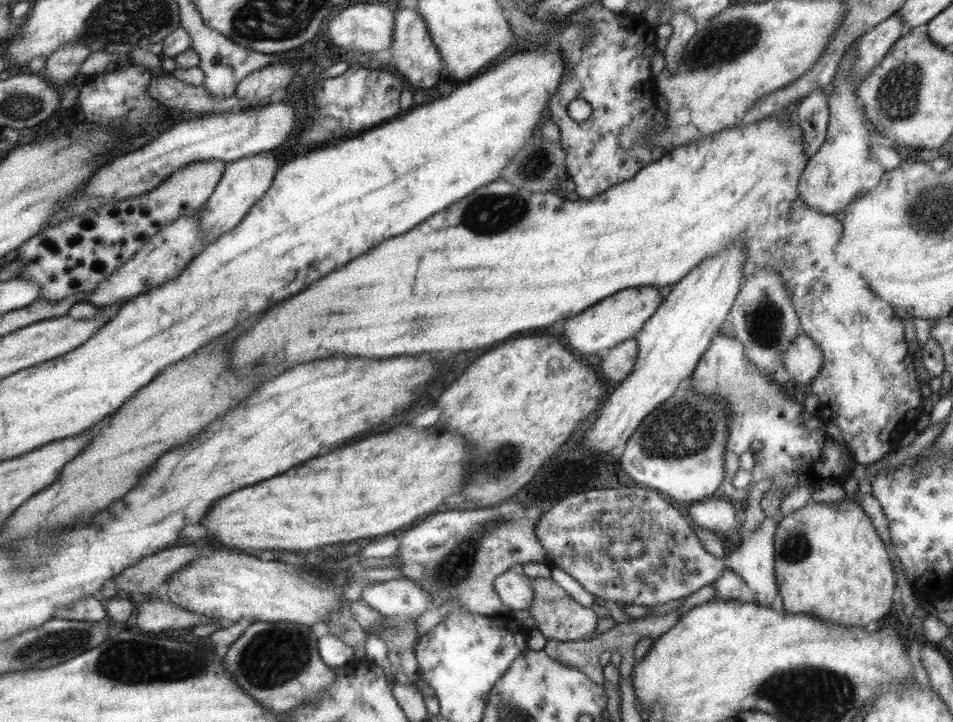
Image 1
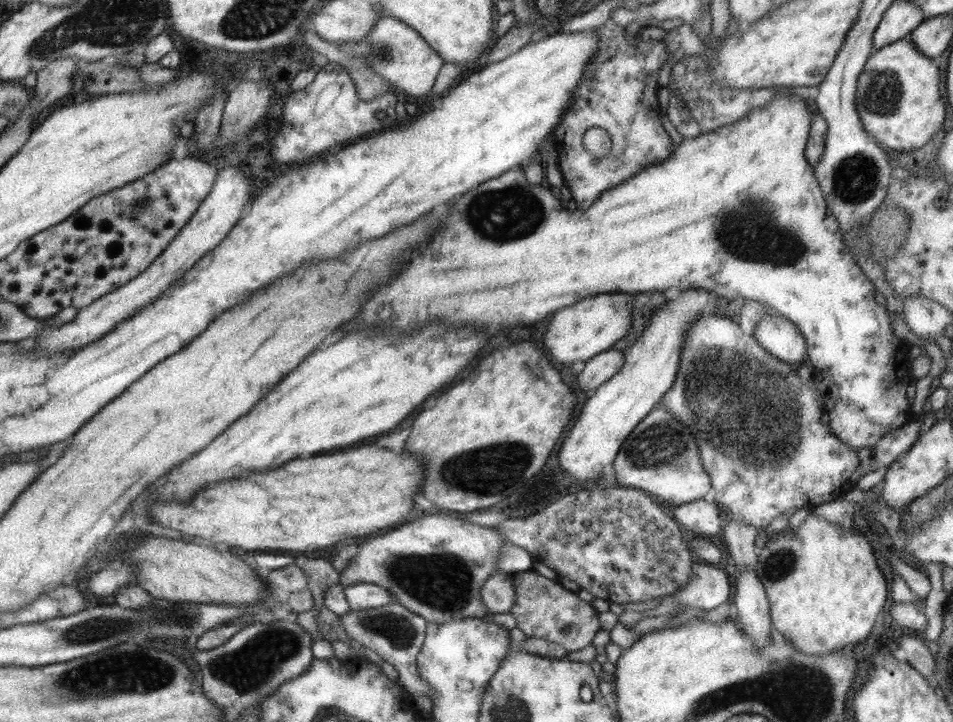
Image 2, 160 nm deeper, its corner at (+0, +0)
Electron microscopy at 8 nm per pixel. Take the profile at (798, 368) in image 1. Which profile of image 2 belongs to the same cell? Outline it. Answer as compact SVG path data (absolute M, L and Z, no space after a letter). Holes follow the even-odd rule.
M779 314L761 317L753 328L753 336L769 354L797 367L807 363L806 344L799 329Z

